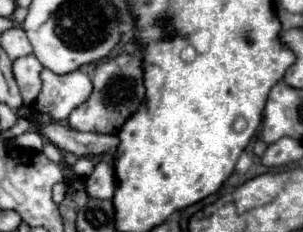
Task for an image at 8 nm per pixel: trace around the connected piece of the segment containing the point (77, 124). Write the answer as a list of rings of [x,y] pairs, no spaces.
[[[120,54],[116,58],[106,58],[96,64],[92,84],[94,92],[90,98],[72,110],[68,122],[74,130],[80,132],[100,132],[100,134],[118,134],[126,118],[130,118],[144,100],[142,84],[142,54]]]

